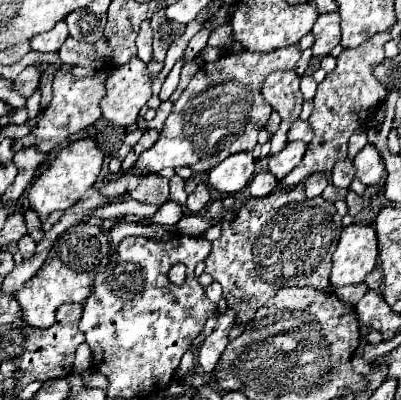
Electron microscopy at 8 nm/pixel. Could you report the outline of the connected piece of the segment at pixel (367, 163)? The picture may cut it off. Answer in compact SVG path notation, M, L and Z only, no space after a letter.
M367 144L367 146L355 156L353 164L355 164L355 168L357 168L357 174L355 174L355 176L357 176L363 184L367 184L367 186L377 184L377 182L381 180L383 172L385 172L383 160L381 160L381 156L379 156L379 152L377 152L377 148L375 148L373 144Z

